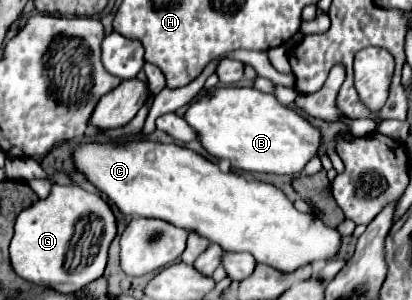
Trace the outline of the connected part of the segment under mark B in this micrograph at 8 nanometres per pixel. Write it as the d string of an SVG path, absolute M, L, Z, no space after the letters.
M218 87L214 93L202 93L186 111L184 119L198 131L204 149L218 157L228 159L234 169L276 173L276 175L298 175L312 157L320 157L322 133L296 109L290 109L270 93L262 93L254 87Z

